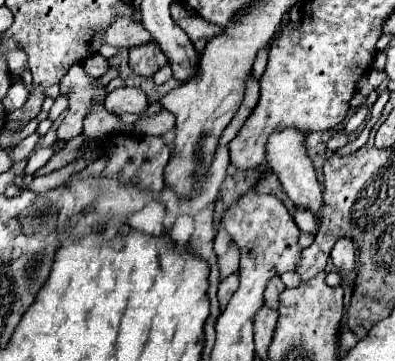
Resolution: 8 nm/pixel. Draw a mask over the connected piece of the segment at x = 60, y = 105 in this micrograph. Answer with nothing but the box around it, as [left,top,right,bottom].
[49,93,69,121]

